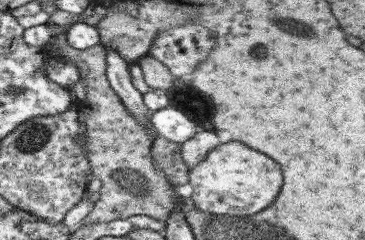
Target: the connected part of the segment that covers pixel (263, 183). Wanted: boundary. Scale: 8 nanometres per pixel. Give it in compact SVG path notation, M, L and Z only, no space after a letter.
M238 141L220 143L214 147L200 163L190 169L188 177L193 189L190 201L194 208L206 214L236 215L240 218L266 209L282 187L280 165L264 153L258 153Z

